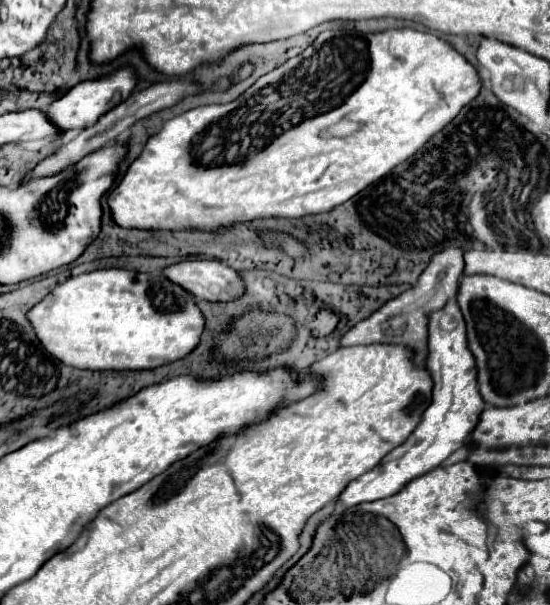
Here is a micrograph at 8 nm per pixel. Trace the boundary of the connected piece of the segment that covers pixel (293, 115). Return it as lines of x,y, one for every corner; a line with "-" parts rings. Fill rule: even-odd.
392,28
392,30
382,30
376,34
326,30
326,32
318,34
318,38
306,50
302,50
302,54
288,58
282,66
260,76
234,102
192,108
192,110
164,122
160,132
148,138
142,154
128,166
128,170
124,172
120,182
108,194
108,206
110,206
112,220
116,226
128,228
128,230
138,228
138,230
170,230
170,232
176,232
176,230
218,232
220,228
230,228
230,226
236,226
242,222
252,222
252,220
302,218
308,214
328,212
328,210
348,202
358,192
362,192
366,186
384,178
398,164
402,164
404,160
414,156
420,148
424,148
424,144
434,134
444,130
458,116
458,112
480,94
480,88
482,88
482,78
480,78
478,70
450,42
434,36
432,32
420,32
414,28

